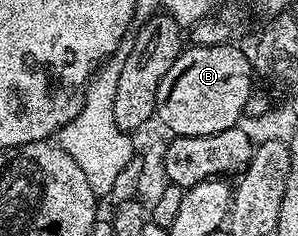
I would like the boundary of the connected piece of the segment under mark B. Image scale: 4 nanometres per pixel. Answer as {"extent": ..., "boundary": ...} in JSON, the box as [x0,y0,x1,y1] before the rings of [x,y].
{"extent":[154,44,255,136],"boundary":[[[235,44],[220,46],[187,45],[181,54],[176,56],[176,64],[164,72],[164,80],[160,80],[160,88],[156,92],[156,108],[154,113],[157,121],[162,121],[171,131],[171,135],[212,136],[216,132],[224,132],[228,128],[239,125],[246,114],[246,104],[255,93],[255,70],[251,65],[251,55],[246,54]]]}

